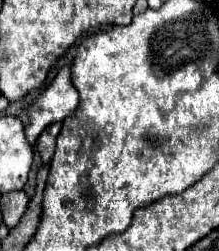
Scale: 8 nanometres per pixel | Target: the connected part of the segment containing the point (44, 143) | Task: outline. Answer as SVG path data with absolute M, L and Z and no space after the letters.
M53 123L49 125L37 139L35 147L37 147L37 153L41 157L43 163L49 163L51 157L53 157L53 151L55 151L55 139L59 135L59 129L61 129L61 123Z

